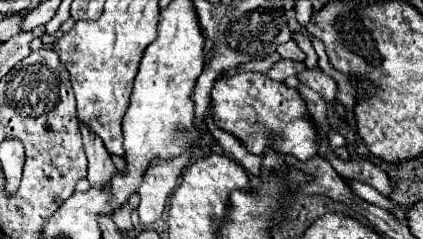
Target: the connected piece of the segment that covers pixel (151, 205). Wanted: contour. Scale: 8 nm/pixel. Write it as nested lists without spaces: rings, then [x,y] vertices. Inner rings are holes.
[[[192,149],[184,151],[174,159],[156,159],[154,163],[150,163],[136,191],[140,195],[140,205],[138,205],[140,223],[154,223],[162,217],[166,199],[174,191],[182,169],[188,167],[190,155]]]

